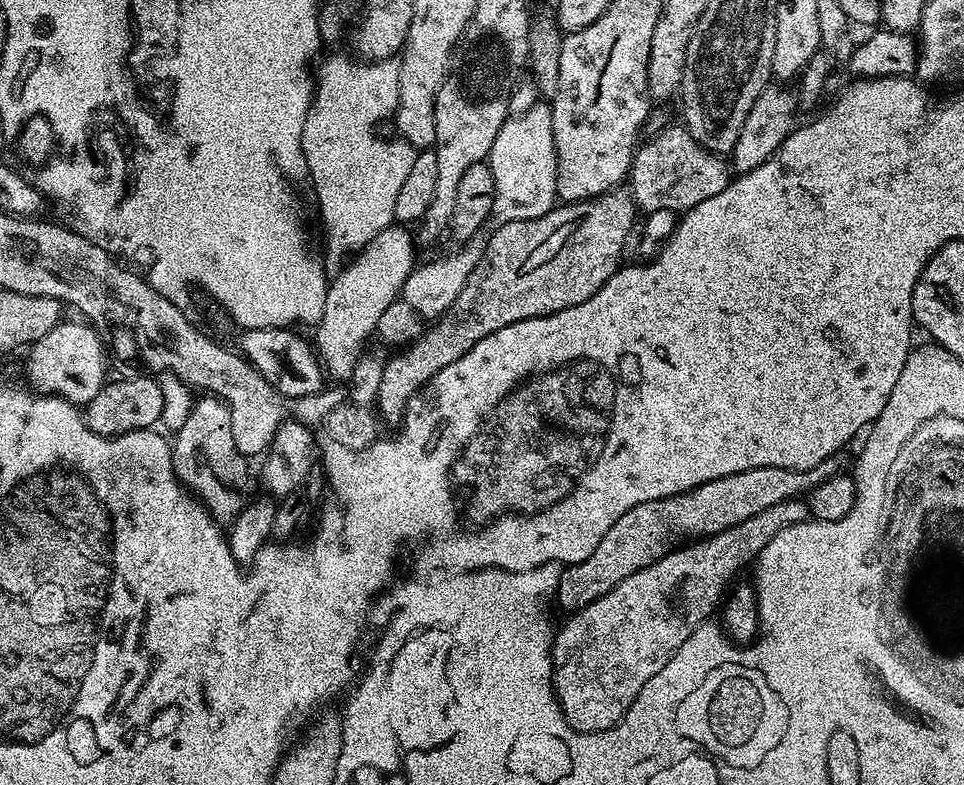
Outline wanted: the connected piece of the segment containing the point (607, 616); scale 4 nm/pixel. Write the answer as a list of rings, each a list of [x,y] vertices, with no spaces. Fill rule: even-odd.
[[[797,498],[778,502],[738,526],[673,549],[658,562],[630,574],[609,594],[602,594],[602,598],[571,613],[567,617],[569,620],[564,625],[559,625],[555,633],[552,660],[556,703],[560,705],[562,714],[566,722],[570,722],[572,729],[576,732],[601,732],[620,723],[630,710],[634,698],[638,698],[638,690],[642,690],[642,686],[646,686],[646,682],[650,682],[650,678],[658,674],[678,650],[685,646],[690,626],[701,623],[700,609],[714,605],[717,607],[734,582],[732,580],[737,572],[747,562],[749,565],[749,562],[755,561],[778,531],[809,519],[811,512],[807,501]]]

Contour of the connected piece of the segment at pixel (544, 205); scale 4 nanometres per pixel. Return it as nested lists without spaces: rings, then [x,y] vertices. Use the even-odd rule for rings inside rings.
[[[537,102],[524,115],[505,120],[491,147],[487,163],[494,176],[494,203],[491,214],[468,240],[480,240],[480,254],[496,230],[512,221],[526,221],[545,216],[557,201],[557,154],[553,146],[551,105]]]

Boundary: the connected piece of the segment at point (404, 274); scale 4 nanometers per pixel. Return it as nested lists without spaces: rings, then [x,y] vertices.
[[[393,226],[382,230],[382,234],[378,234],[378,238],[371,240],[361,252],[355,253],[345,263],[342,274],[338,274],[338,278],[329,283],[328,293],[322,298],[321,304],[324,305],[320,308],[320,325],[316,328],[314,347],[317,356],[320,357],[321,364],[324,365],[327,375],[331,379],[333,376],[336,380],[344,380],[344,382],[351,381],[352,371],[362,352],[360,347],[368,339],[373,339],[382,314],[403,293],[406,278],[410,275],[418,260],[418,257],[416,257],[417,245],[414,243],[413,233],[411,236],[408,232],[411,231],[404,226]]]

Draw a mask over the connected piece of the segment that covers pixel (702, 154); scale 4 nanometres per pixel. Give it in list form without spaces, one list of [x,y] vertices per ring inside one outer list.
[[[677,126],[662,129],[649,144],[641,143],[636,148],[630,169],[630,191],[641,213],[670,210],[683,214],[698,206],[698,202],[706,202],[706,198],[726,190],[729,179],[729,161],[723,155],[707,152],[687,128]]]

